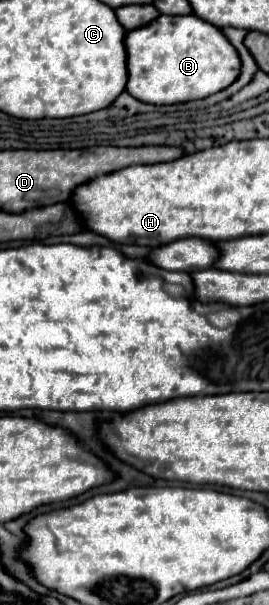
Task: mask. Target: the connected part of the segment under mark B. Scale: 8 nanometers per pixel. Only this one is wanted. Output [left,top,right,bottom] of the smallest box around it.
[127,16,241,104]

